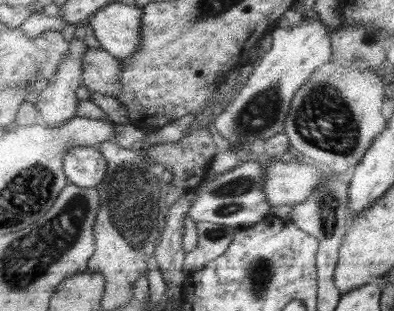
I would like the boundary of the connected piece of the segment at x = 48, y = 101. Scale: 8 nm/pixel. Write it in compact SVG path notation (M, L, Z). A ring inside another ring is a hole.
M81 39L69 42L68 55L58 71L48 79L49 85L36 100L37 108L49 128L61 126L76 116L78 99L75 90L83 84L82 60L89 46Z

